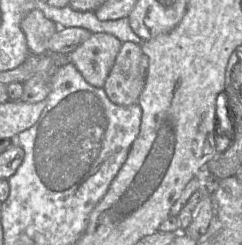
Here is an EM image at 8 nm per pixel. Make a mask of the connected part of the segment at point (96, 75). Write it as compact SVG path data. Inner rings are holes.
M92 33L68 56L90 85L103 88L121 45L112 34Z

